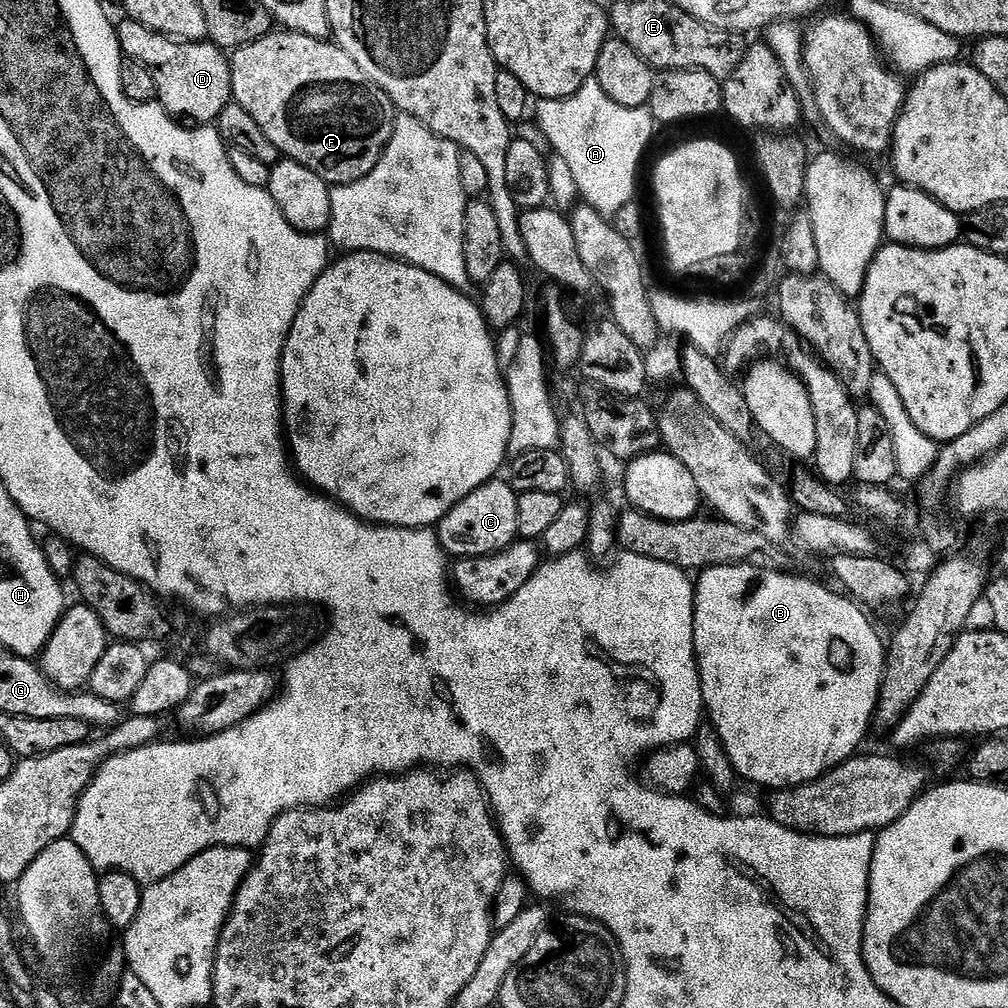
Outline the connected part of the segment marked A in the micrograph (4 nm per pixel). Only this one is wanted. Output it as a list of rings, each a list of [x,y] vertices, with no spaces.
[[[593,76],[566,99],[540,100],[534,116],[558,156],[569,163],[583,201],[604,219],[611,219],[622,206],[630,204],[636,190],[640,160],[656,130],[649,107],[618,105]]]

